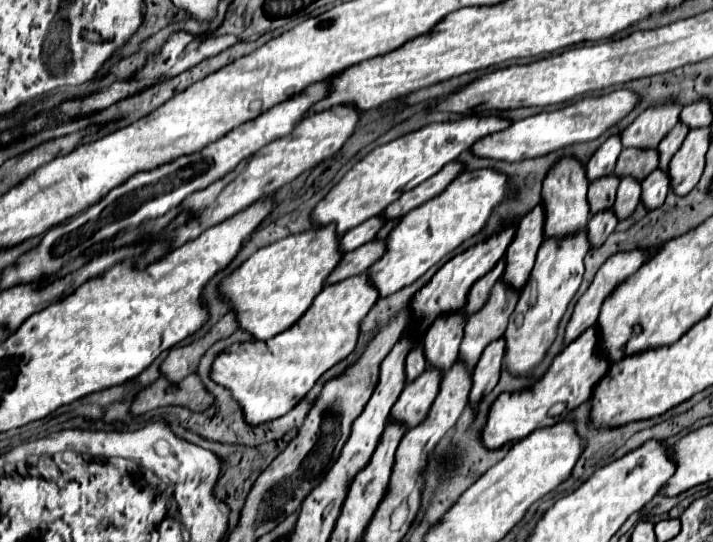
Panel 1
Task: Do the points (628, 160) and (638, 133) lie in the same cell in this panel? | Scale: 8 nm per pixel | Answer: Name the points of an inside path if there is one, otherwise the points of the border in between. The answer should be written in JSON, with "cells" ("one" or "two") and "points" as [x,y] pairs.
{"cells":"two","points":[[624,148],[642,149],[643,151],[657,149]]}

